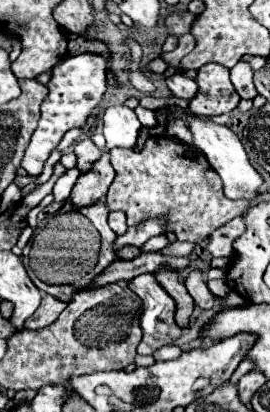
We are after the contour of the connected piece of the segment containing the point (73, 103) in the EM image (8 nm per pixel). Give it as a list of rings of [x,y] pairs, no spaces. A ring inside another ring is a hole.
[[[90,51],[78,55],[66,55],[58,61],[58,65],[54,65],[52,77],[46,87],[48,87],[48,95],[42,101],[40,123],[32,133],[30,145],[22,159],[22,167],[28,171],[28,175],[40,175],[44,161],[48,159],[50,151],[62,141],[64,133],[72,127],[84,125],[92,109],[100,103],[106,91],[106,61],[102,55]]]

